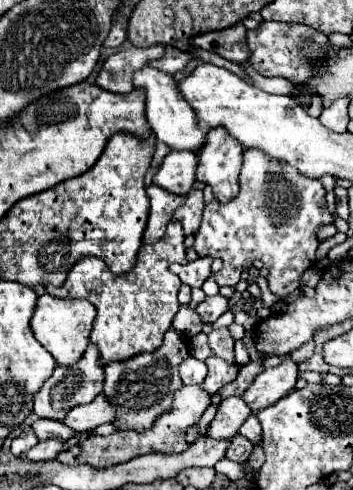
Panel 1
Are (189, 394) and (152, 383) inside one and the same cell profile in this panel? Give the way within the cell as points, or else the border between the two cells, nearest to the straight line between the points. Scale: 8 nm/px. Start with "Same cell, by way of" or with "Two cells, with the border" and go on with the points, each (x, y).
Two cells, with the border (118, 430), (144, 432), (151, 429), (156, 419), (160, 418), (160, 415), (173, 409), (174, 395), (183, 385)

